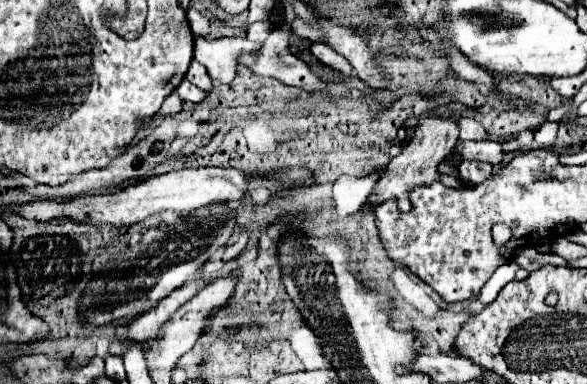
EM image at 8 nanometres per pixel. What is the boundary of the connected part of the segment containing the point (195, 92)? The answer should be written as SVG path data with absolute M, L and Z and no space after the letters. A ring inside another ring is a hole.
M183 80L183 82L177 86L177 94L183 98L183 101L190 101L196 104L198 103L198 99L205 99L208 92L199 89L197 86L193 86L193 84L187 82L187 80Z

